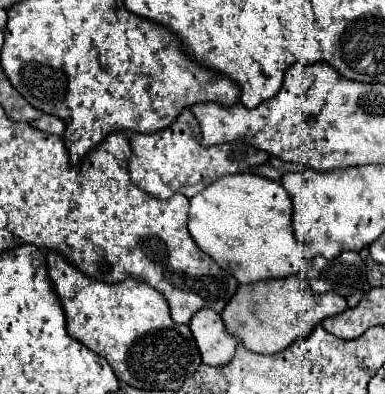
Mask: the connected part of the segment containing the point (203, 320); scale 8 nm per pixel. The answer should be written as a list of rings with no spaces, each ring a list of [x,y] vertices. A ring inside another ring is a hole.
[[[198,310],[190,320],[190,330],[200,348],[202,362],[208,366],[224,366],[232,360],[240,340],[226,332],[220,314],[214,310]]]

